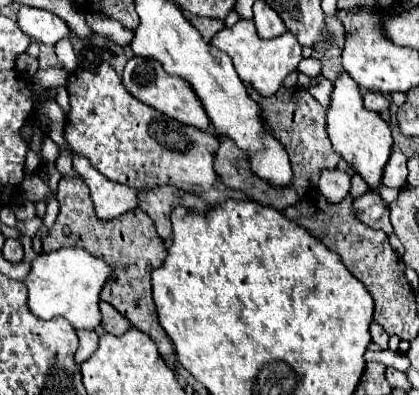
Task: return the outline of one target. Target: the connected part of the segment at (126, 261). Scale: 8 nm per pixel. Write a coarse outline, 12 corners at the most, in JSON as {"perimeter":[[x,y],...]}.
{"perimeter":[[61,177],[61,211],[43,251],[81,247],[113,265],[101,301],[157,343],[151,271],[167,257],[151,217],[97,219],[79,177]]}

